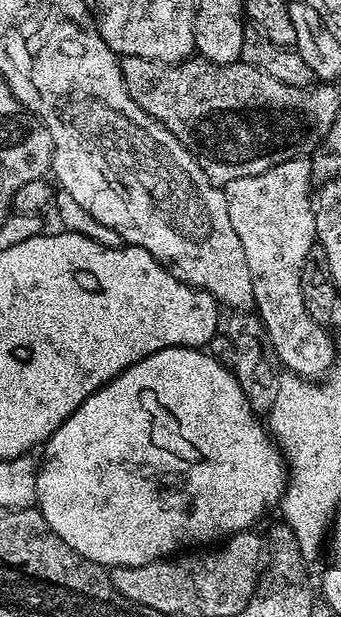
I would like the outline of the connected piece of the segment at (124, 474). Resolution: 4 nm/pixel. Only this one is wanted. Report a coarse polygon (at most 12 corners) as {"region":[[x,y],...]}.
{"region":[[161,349],[42,448],[37,509],[104,569],[278,504],[234,370]]}

